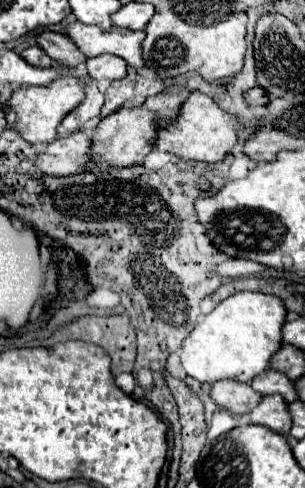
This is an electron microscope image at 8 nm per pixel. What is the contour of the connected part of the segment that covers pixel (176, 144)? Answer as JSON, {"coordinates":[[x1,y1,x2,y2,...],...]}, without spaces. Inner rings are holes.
{"coordinates":[[190,92,190,96,180,106,180,114,176,116,176,120,172,120,172,124,158,126,154,148,176,154,178,158,184,160,214,164,220,162,228,154,228,150,232,150,232,146,236,144,236,128,238,128,238,118,220,110,218,104,206,94]]}

